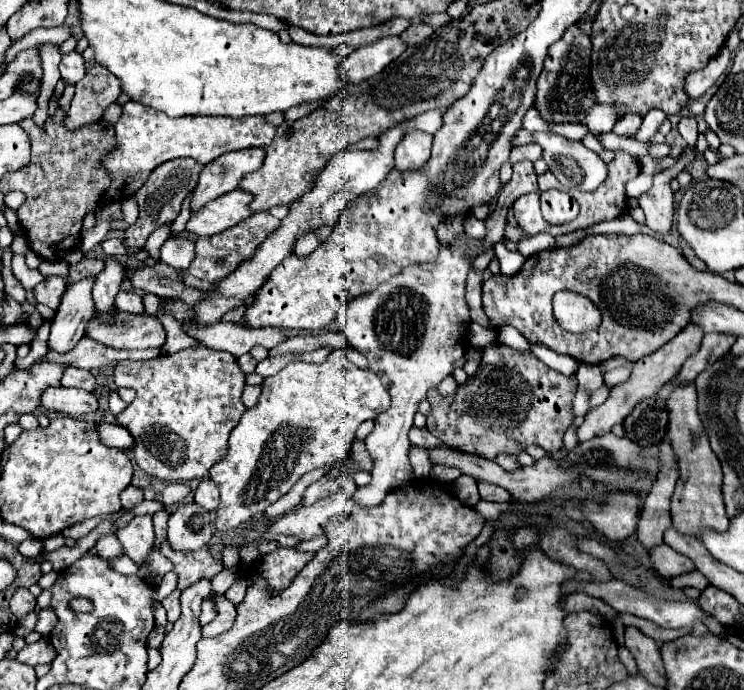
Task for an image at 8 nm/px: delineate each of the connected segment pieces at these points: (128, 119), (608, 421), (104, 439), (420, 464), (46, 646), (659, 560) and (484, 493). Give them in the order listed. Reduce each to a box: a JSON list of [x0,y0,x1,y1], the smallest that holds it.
[[101,100,275,200],[577,324,705,442],[95,422,131,448],[409,446,433,478],[17,638,55,666],[649,544,695,578],[477,480,511,502]]

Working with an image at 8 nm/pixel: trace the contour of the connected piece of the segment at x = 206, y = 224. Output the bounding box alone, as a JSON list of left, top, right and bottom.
[185,188,251,238]

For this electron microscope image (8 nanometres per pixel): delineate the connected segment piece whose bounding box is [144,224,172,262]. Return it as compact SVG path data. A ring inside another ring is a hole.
M166 224L155 230L148 238L144 249L147 250L150 257L160 262L160 247L171 237L171 224Z

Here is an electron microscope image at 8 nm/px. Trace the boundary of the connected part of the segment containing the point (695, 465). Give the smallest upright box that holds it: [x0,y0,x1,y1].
[667,384,727,534]

